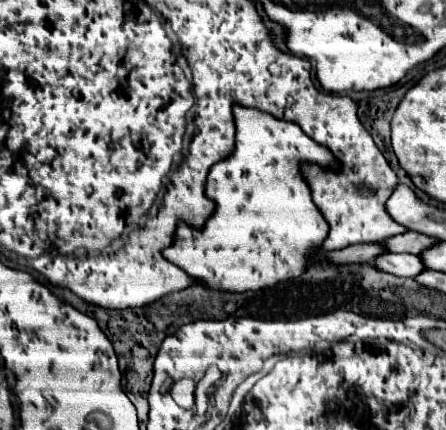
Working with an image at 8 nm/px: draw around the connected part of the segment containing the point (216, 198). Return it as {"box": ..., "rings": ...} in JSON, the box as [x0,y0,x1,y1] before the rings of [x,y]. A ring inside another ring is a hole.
{"box":[163,107,339,293],"rings":[[[235,107],[233,115],[237,133],[235,151],[231,151],[231,159],[223,159],[223,163],[215,163],[215,167],[211,167],[205,183],[205,195],[215,203],[215,211],[205,221],[203,229],[195,229],[185,221],[179,221],[173,243],[163,249],[163,257],[181,267],[195,283],[203,283],[203,287],[211,291],[245,293],[275,287],[275,283],[299,277],[307,271],[311,265],[307,263],[307,255],[311,255],[311,251],[319,251],[319,243],[327,239],[327,221],[323,221],[323,215],[319,215],[311,199],[307,179],[299,175],[299,163],[319,163],[319,167],[339,167],[339,163],[335,163],[335,157],[327,147],[319,147],[319,143],[307,137],[301,127],[291,121],[275,119],[273,115],[251,107]]]}

